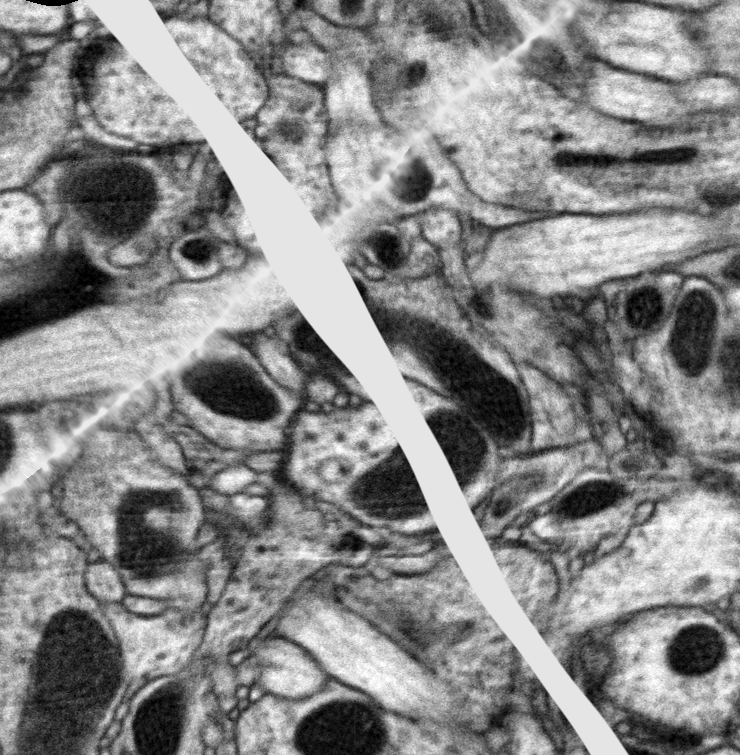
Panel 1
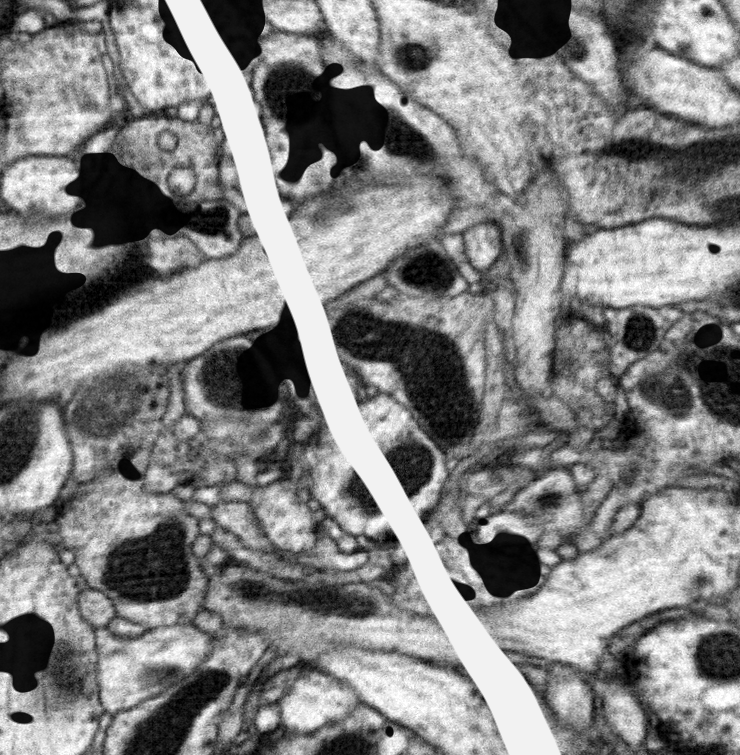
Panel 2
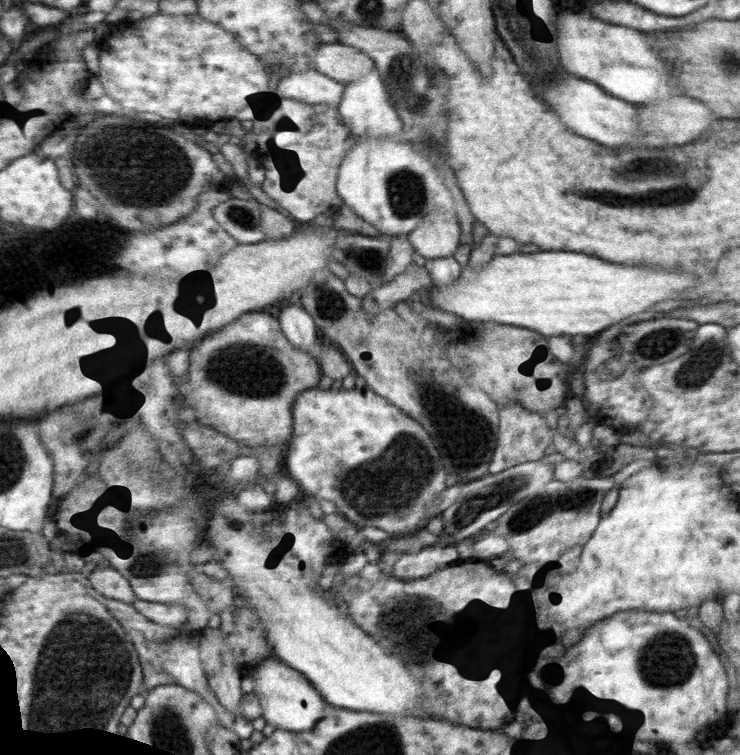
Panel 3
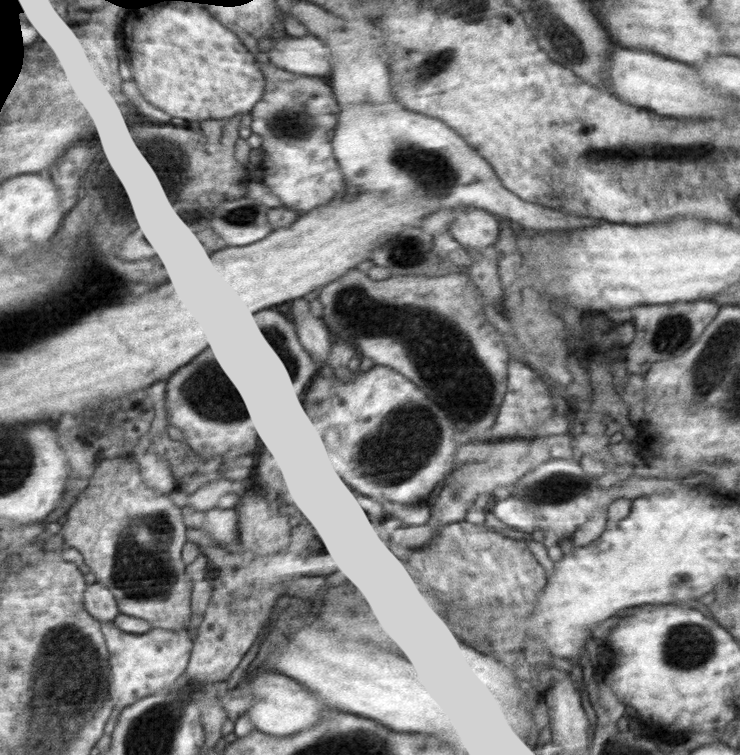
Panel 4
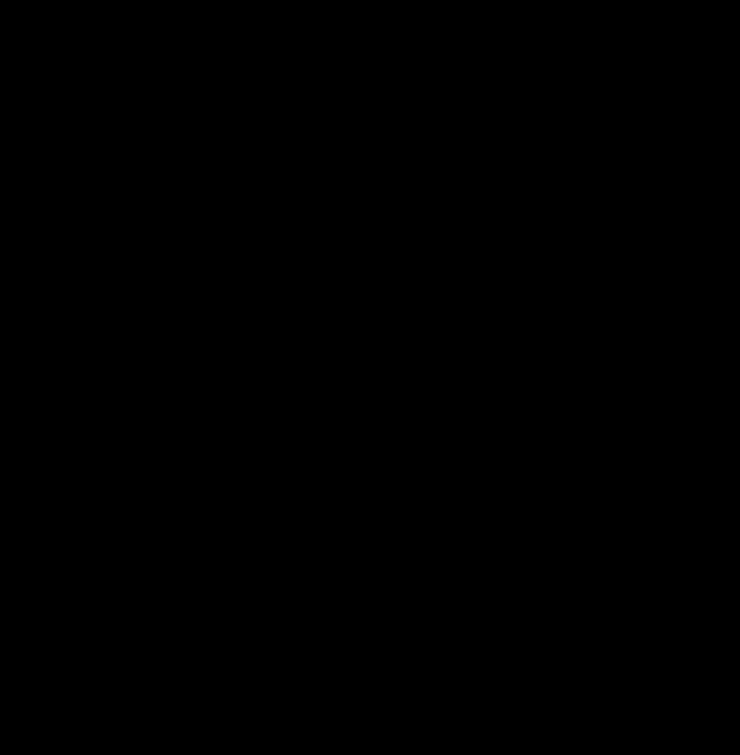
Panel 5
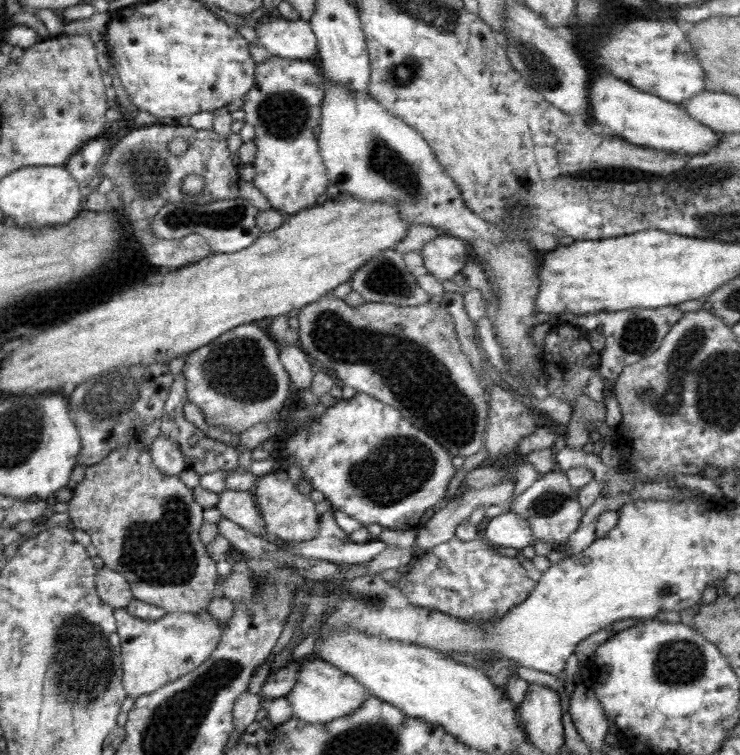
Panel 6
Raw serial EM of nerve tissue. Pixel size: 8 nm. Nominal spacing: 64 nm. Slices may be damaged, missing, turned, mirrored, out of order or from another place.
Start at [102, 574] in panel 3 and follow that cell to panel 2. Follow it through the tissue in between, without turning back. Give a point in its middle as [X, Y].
[97, 606]

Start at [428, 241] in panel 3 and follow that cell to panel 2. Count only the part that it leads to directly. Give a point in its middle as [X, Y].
[484, 247]

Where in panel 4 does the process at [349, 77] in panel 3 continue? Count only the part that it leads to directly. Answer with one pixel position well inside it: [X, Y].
[304, 56]

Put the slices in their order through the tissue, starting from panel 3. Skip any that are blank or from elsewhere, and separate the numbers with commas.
3, 1, 4, 6, 2

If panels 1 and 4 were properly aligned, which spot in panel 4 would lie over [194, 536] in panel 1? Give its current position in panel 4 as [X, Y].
[179, 557]

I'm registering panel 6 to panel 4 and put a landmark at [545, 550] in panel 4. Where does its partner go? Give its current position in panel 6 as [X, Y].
[533, 564]

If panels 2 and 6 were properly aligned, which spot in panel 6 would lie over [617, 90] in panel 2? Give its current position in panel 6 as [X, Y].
[591, 121]

